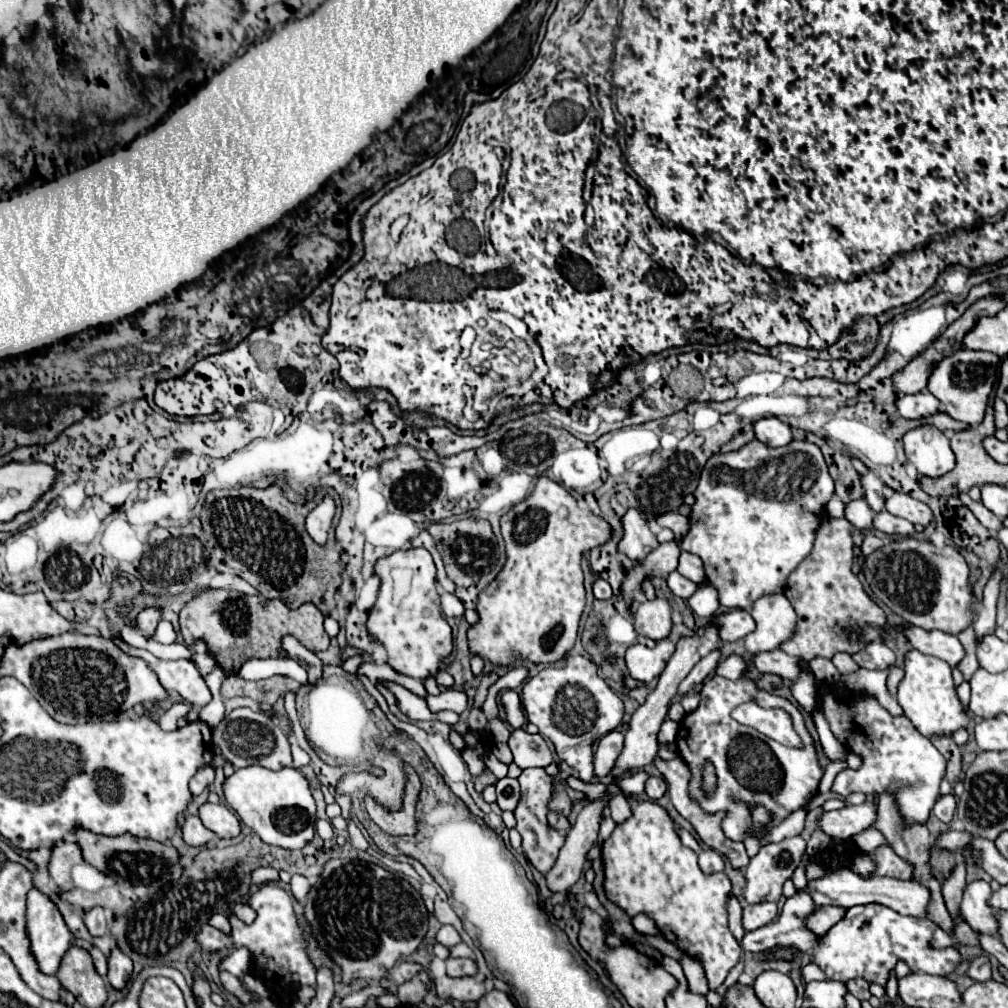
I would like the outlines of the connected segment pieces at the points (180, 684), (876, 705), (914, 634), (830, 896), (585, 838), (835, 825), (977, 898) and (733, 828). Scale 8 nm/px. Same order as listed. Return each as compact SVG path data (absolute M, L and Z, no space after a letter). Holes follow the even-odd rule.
M114 636L112 642L124 650L126 654L130 656L138 656L142 660L148 662L148 666L156 672L160 684L166 688L166 690L176 690L184 702L188 702L192 706L192 712L188 714L188 720L196 720L200 710L212 700L212 694L204 682L204 678L200 676L200 672L196 670L194 662L192 660L174 660L174 662L166 662L166 660L160 660L156 656L152 656L148 650L138 650L138 648L132 648L130 644L126 644L120 636Z
M826 690L820 694L820 710L830 724L832 734L840 744L850 748L860 756L862 766L858 770L844 768L838 772L832 790L844 798L852 792L862 794L884 794L890 792L896 800L898 814L904 820L904 826L926 824L936 804L936 794L940 794L940 782L946 774L946 760L934 748L934 744L924 738L906 716L892 716L874 696L862 694L840 694Z
M908 624L894 626L894 630L904 634L918 652L942 658L950 666L956 666L964 656L964 648L956 634L944 634L942 630L920 630L918 626L908 626Z
M846 866L838 868L838 870L828 870L828 874L824 874L824 878L808 880L808 884L802 892L810 894L812 900L816 902L816 906L828 906L830 904L830 906L852 908L852 906L866 906L866 904L872 904L872 902L880 902L882 906L888 906L888 908L896 910L898 914L916 916L916 918L924 916L928 900L930 900L928 888L920 886L918 882L904 882L904 880L882 878L882 876L874 876L874 878L864 880Z
M604 800L584 804L584 810L578 814L576 824L570 828L566 836L566 844L562 846L554 868L546 874L550 892L568 892L578 882L586 866L586 852L598 838L598 824L604 806Z
M872 802L860 806L844 806L842 810L822 812L818 816L818 828L832 838L848 840L850 836L870 828L876 818L876 808Z
M974 880L964 888L964 898L960 904L960 914L978 932L998 934L994 912L988 906L992 888L986 880Z
M722 676L708 678L702 684L700 694L702 694L700 706L694 712L686 714L680 722L676 744L678 744L680 756L692 770L690 796L700 800L702 808L706 812L718 812L718 810L726 812L726 820L722 822L722 828L730 840L742 840L744 834L752 830L748 826L748 822L750 822L748 804L752 804L752 802L764 804L774 814L774 818L772 818L772 826L774 826L774 824L782 822L790 812L802 808L806 802L810 802L816 796L818 782L822 778L822 768L816 758L812 736L806 732L802 714L796 710L796 706L792 702L788 702L772 692L760 690L754 682L728 680ZM746 700L756 700L764 708L780 706L786 714L790 714L792 724L796 726L796 734L802 736L804 746L788 748L748 726L738 724L730 716L730 712L740 702L746 702ZM704 762L712 762L712 766L716 770L716 794L712 794L712 798L702 798L702 792L698 790L698 778L702 778L700 766L704 766Z

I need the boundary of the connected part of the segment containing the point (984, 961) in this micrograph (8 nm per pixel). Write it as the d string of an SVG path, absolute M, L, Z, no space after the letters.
M976 958L968 968L968 978L976 982L984 982L990 978L990 960L988 958Z

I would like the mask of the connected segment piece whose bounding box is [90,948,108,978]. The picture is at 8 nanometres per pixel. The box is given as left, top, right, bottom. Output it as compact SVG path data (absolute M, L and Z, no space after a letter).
M92 948L92 950L90 950L90 954L92 954L92 960L94 960L94 968L96 968L96 972L104 978L104 976L106 976L106 970L108 970L106 956L104 956L98 948Z

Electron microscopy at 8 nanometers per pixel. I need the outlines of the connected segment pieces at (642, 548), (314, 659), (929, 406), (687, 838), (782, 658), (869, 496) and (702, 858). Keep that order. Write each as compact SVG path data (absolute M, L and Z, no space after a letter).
M628 508L620 518L622 522L622 538L618 542L618 552L626 554L630 560L642 560L648 552L658 546L656 536L650 532L644 516L636 508Z
M287 635L282 639L282 648L286 650L288 657L298 660L302 666L306 668L314 668L314 670L308 670L308 676L310 676L310 682L314 682L316 678L320 678L322 674L322 660L310 652L306 646L302 646L296 638L291 635Z
M930 392L920 394L902 394L896 400L898 414L902 418L922 418L940 410L940 402Z
M678 826L676 830L678 830L678 836L680 836L680 840L682 840L682 844L684 844L684 846L688 846L688 848L690 848L690 850L694 850L694 852L700 852L700 850L702 850L702 848L700 848L700 844L698 844L698 840L696 840L690 832L686 832L686 830L684 830L684 828L680 828L680 826Z
M770 650L764 654L750 654L748 660L758 672L778 674L780 678L786 678L786 680L796 680L800 674L800 668L798 668L800 660L784 654L782 650Z
M868 470L866 474L862 474L860 480L862 480L864 498L866 498L868 506L874 512L880 512L884 508L884 484L882 484L882 480L874 474L874 470Z
M706 848L698 854L698 864L700 864L700 870L706 872L706 874L714 874L714 872L724 870L722 856L716 850L710 850L710 848Z

